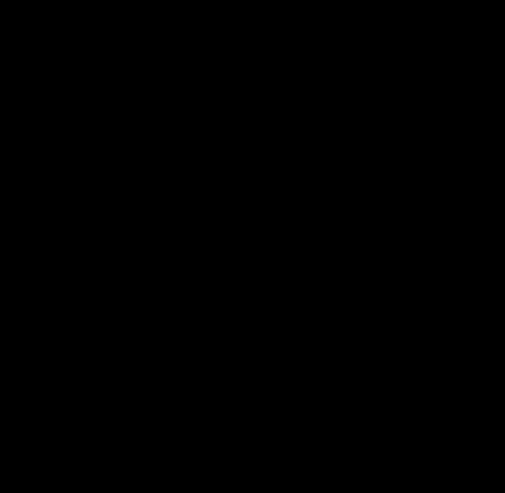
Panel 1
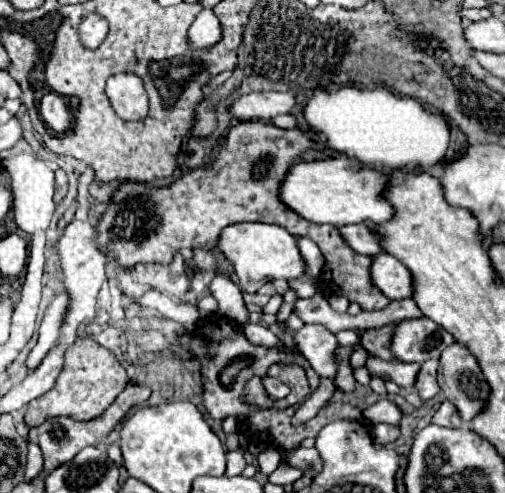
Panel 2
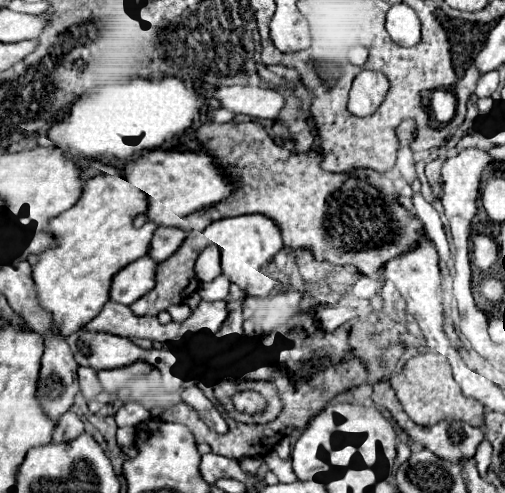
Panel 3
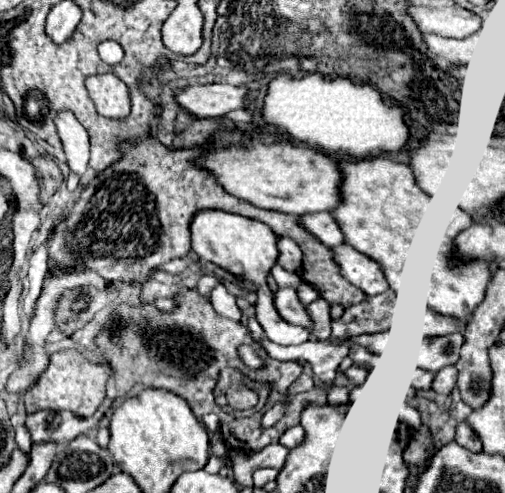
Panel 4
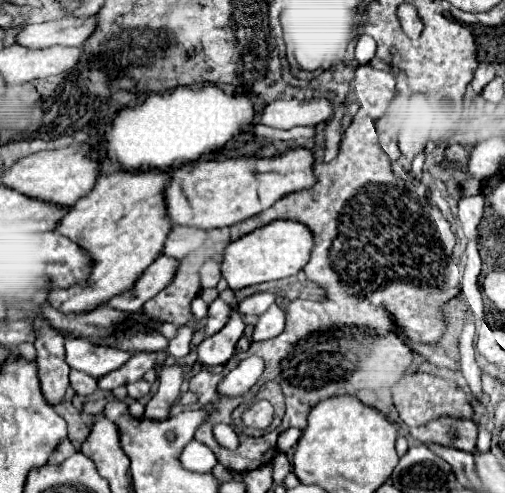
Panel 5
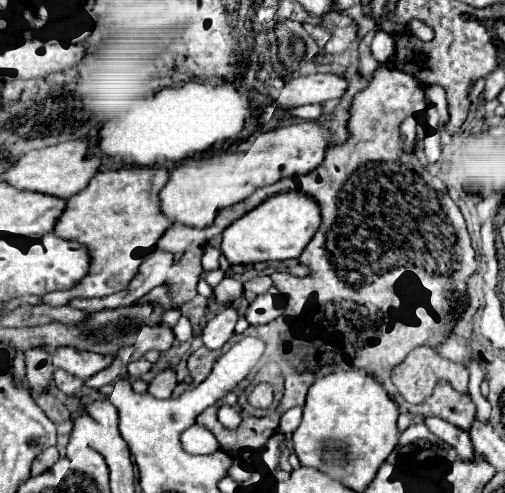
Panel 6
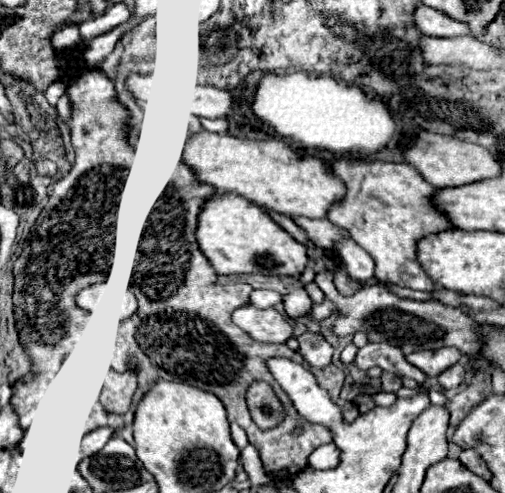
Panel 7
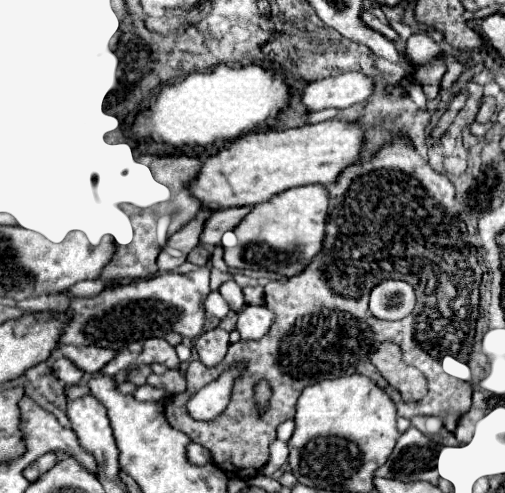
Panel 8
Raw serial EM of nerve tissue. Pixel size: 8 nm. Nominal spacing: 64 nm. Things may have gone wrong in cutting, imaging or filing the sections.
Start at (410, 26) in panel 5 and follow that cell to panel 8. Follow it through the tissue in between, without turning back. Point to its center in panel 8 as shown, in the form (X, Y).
(420, 48)

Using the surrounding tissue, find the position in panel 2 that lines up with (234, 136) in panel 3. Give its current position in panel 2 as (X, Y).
(259, 142)

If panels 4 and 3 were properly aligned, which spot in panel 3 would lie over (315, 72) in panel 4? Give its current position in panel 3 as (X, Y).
(165, 70)

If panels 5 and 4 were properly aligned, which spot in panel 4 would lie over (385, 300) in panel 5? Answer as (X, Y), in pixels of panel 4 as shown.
(110, 285)

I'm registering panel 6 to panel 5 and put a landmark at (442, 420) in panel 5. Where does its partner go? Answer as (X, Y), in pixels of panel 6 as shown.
(441, 400)

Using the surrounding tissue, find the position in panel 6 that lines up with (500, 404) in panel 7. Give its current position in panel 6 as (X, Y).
(15, 409)

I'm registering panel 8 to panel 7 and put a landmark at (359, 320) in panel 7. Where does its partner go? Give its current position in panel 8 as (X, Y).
(172, 313)

